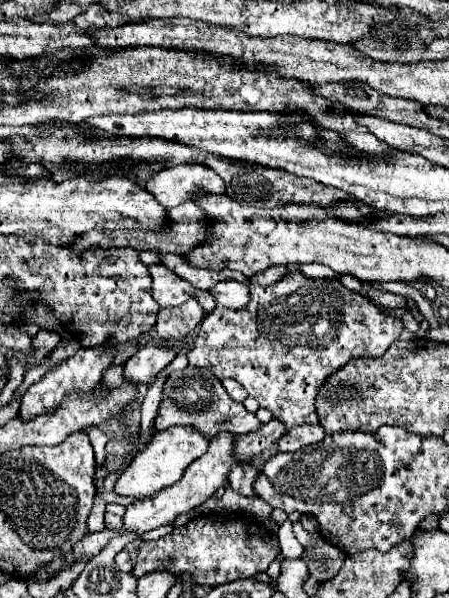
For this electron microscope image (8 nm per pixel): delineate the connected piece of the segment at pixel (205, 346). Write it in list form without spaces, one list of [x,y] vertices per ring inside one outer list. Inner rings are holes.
[[[157,253],[161,263],[169,267],[179,277],[187,279],[193,287],[199,289],[211,289],[219,281],[235,279],[239,283],[247,283],[251,289],[251,301],[245,309],[225,309],[215,307],[211,313],[203,319],[203,329],[199,327],[199,335],[193,343],[193,347],[187,353],[187,359],[191,365],[197,367],[209,367],[219,379],[235,379],[243,385],[243,389],[249,393],[249,397],[257,399],[261,407],[269,409],[273,417],[277,417],[287,429],[299,427],[303,423],[317,423],[319,413],[315,407],[315,399],[319,389],[325,385],[325,381],[341,367],[345,367],[351,359],[369,357],[377,359],[383,357],[383,353],[389,349],[391,343],[395,343],[403,331],[403,321],[391,315],[383,315],[379,307],[375,307],[369,299],[365,299],[361,293],[349,291],[337,277],[335,279],[313,279],[305,277],[303,273],[287,273],[281,281],[273,285],[255,285],[247,275],[221,269],[221,271],[209,271],[209,269],[197,269],[189,267],[189,263],[181,255],[173,253]]]

